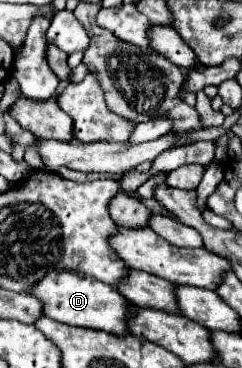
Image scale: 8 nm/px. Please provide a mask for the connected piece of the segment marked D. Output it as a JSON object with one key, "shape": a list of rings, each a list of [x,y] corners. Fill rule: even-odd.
{"shape":[[[48,271],[46,277],[42,277],[34,287],[30,287],[30,295],[38,297],[44,315],[50,319],[56,319],[66,325],[78,325],[78,327],[90,327],[90,329],[102,329],[114,335],[128,333],[126,329],[126,315],[128,315],[128,301],[114,289],[112,285],[106,285],[102,281],[82,277],[74,271]]]}

